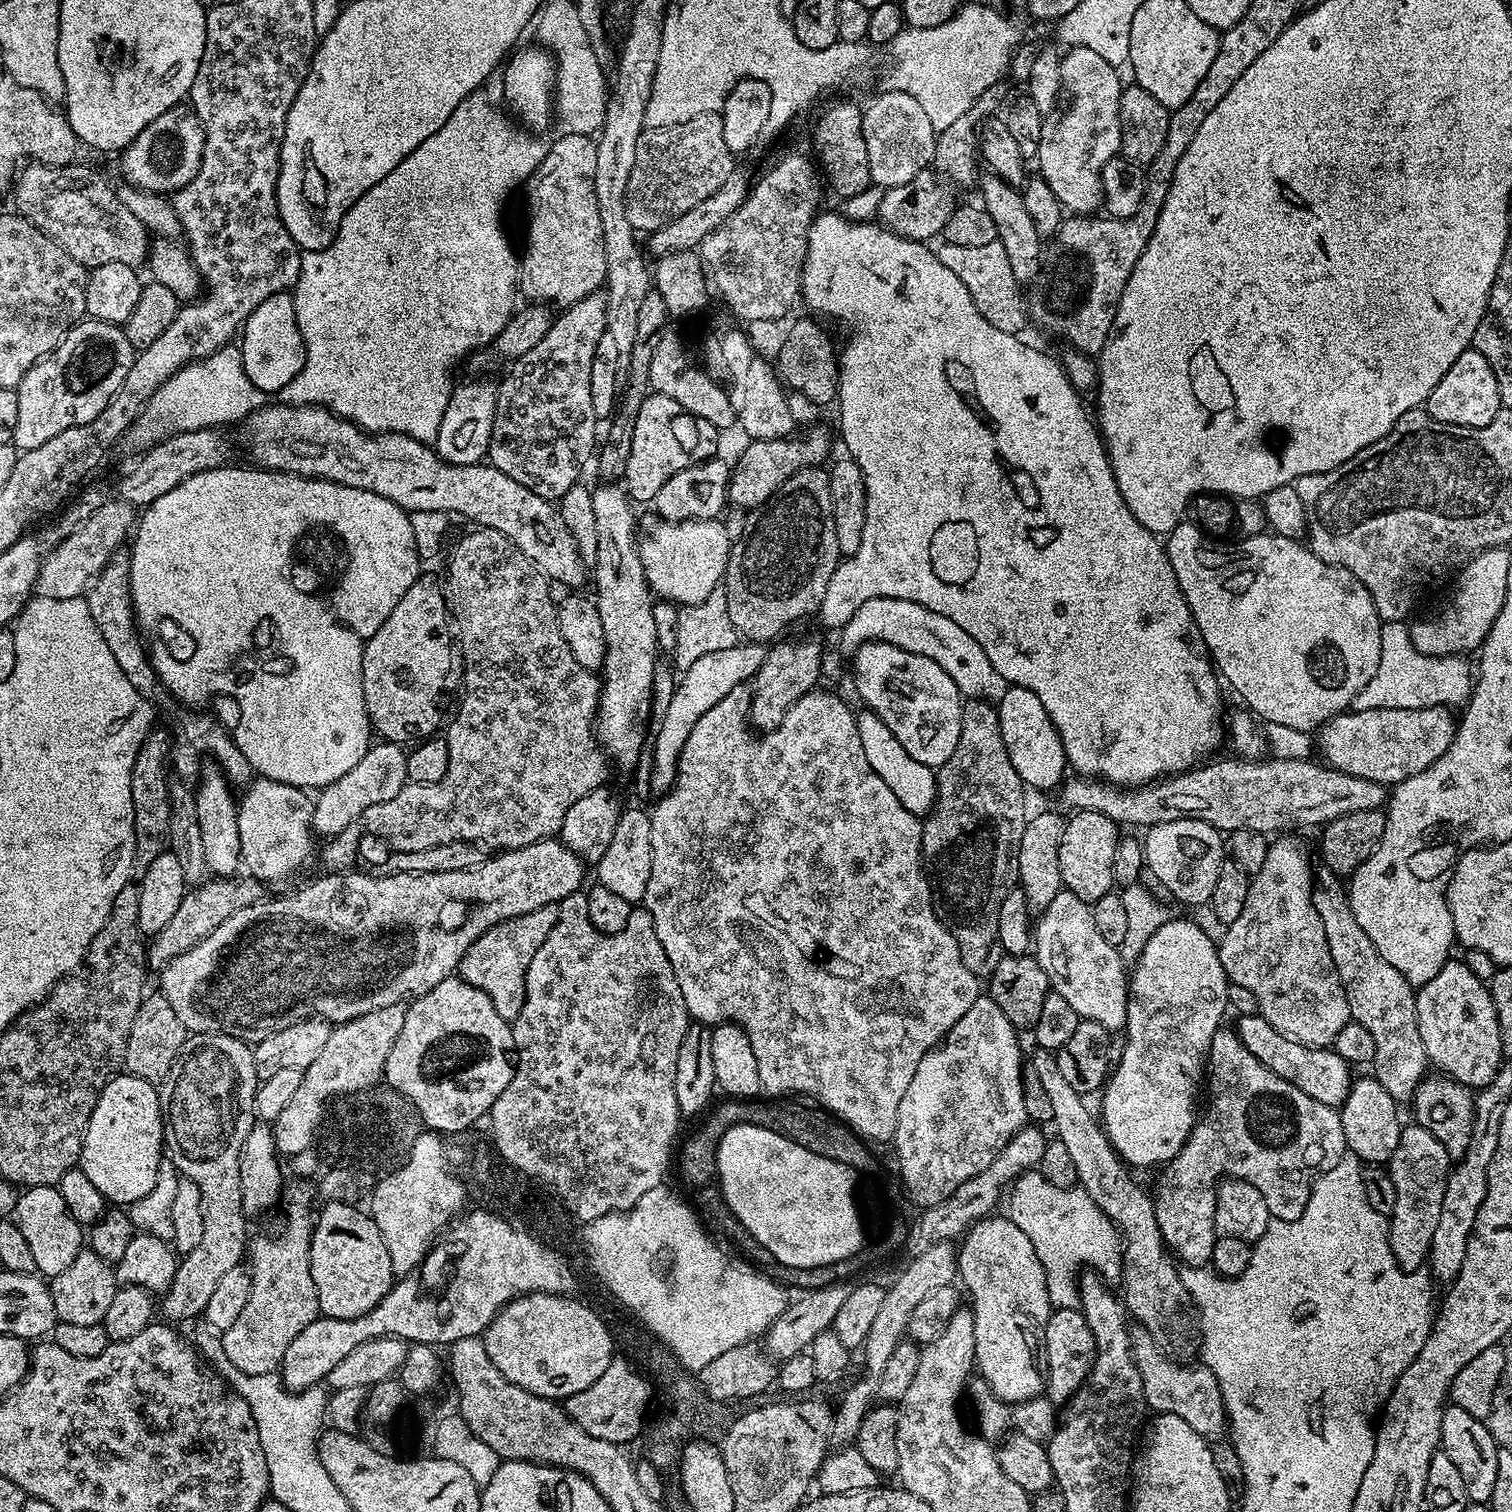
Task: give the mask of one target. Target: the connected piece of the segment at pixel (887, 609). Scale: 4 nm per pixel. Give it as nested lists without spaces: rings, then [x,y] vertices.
[[[885,596],[870,598],[862,602],[858,610],[854,610],[854,618],[850,618],[850,622],[844,625],[842,635],[849,650],[877,640],[880,644],[898,646],[902,650],[922,654],[938,662],[938,666],[942,666],[942,670],[946,670],[946,674],[954,678],[954,686],[958,686],[960,695],[964,698],[999,702],[1010,687],[1006,678],[1002,678],[1002,674],[994,670],[990,658],[986,658],[986,650],[982,650],[982,646],[978,646],[978,642],[974,642],[974,638],[966,634],[966,630],[962,630],[962,626],[950,622],[950,618],[943,614],[926,610],[926,606],[918,602]]]

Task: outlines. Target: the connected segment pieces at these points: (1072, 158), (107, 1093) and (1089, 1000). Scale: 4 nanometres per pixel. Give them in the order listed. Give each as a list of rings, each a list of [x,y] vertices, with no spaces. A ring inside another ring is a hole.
[[[1069,47],[1063,53],[1063,58],[1060,87],[1062,107],[1044,121],[1034,163],[1040,167],[1039,179],[1044,180],[1050,190],[1054,190],[1061,208],[1072,214],[1092,214],[1102,204],[1100,172],[1104,169],[1104,164],[1114,159],[1120,150],[1120,72],[1101,55],[1086,48]]]
[[[117,1074],[102,1090],[84,1131],[79,1167],[98,1186],[105,1201],[127,1206],[156,1192],[160,1151],[166,1148],[162,1096],[157,1085],[131,1074]]]
[[[1059,892],[1035,921],[1034,955],[1042,970],[1046,970],[1051,991],[1062,994],[1081,1020],[1098,1022],[1109,1034],[1120,1034],[1127,1029],[1130,976],[1117,945],[1106,942],[1094,927],[1091,904],[1073,892]]]

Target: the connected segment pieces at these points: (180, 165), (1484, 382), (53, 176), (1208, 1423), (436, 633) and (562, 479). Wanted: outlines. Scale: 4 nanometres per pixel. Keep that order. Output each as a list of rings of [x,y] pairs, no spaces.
[[[177,106],[154,118],[154,122],[150,122],[150,126],[146,126],[146,130],[119,153],[118,159],[120,172],[131,187],[157,194],[175,194],[194,178],[194,174],[198,174],[203,153],[204,128],[200,119],[187,107]]]
[[[1470,347],[1442,374],[1442,382],[1430,390],[1430,398],[1422,405],[1430,418],[1438,418],[1438,422],[1446,422],[1450,426],[1466,426],[1481,428],[1490,426],[1494,418],[1502,411],[1498,378],[1494,378],[1494,370],[1482,354]]]
[[[80,162],[63,166],[25,163],[14,177],[11,196],[19,215],[38,226],[42,234],[54,238],[74,262],[89,270],[106,266],[106,262],[140,266],[148,259],[148,229],[122,206],[113,185],[108,185],[94,169],[83,168]]]
[[[1136,1326],[1131,1329],[1132,1357],[1140,1371],[1144,1403],[1153,1413],[1178,1414],[1185,1422],[1190,1422],[1194,1430],[1205,1438],[1220,1438],[1225,1435],[1228,1414],[1224,1411],[1222,1392],[1212,1371],[1203,1366],[1191,1368],[1188,1364],[1179,1364],[1171,1360],[1156,1345],[1157,1337]]]
[[[428,574],[402,594],[402,602],[390,610],[390,618],[378,626],[378,630],[364,645],[362,658],[362,690],[364,705],[368,711],[368,723],[372,725],[375,735],[389,744],[408,746],[413,742],[427,740],[440,724],[440,712],[436,703],[440,700],[440,691],[448,680],[448,671],[454,660],[454,632],[450,627],[448,601],[444,598],[441,581],[431,580]]]
[[[603,291],[593,292],[592,295],[582,298],[578,302],[574,302],[569,308],[563,309],[563,311],[553,319],[546,338],[542,338],[542,342],[538,342],[538,346],[534,346],[531,350],[526,350],[526,354],[522,354],[516,360],[511,361],[509,368],[512,369],[505,374],[504,381],[499,381],[496,390],[494,430],[490,434],[490,446],[488,447],[487,459],[498,470],[502,470],[502,474],[514,478],[514,482],[522,482],[522,486],[526,486],[526,490],[534,490],[534,494],[538,494],[547,500],[558,502],[562,498],[562,494],[566,494],[566,490],[570,490],[570,486],[577,484],[581,479],[580,471],[587,466],[588,460],[590,464],[594,453],[597,451],[598,432],[596,436],[596,427],[598,427],[598,421],[594,414],[594,402],[590,402],[590,366],[594,363],[594,350],[598,350],[598,342],[606,335],[607,331],[606,295]]]

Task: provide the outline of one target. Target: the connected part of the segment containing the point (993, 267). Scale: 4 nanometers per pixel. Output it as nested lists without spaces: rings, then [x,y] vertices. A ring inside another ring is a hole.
[[[1000,241],[990,242],[990,246],[954,246],[947,242],[941,245],[941,248],[935,249],[936,256],[942,262],[942,266],[948,267],[962,281],[962,286],[970,290],[970,298],[974,298],[974,306],[982,314],[982,318],[986,318],[990,326],[1011,336],[1023,333],[1024,320],[1026,324],[1026,300],[1022,295],[1022,288],[1016,279],[1014,270],[1010,266],[1010,258],[1006,258],[1006,250],[1000,245]]]

